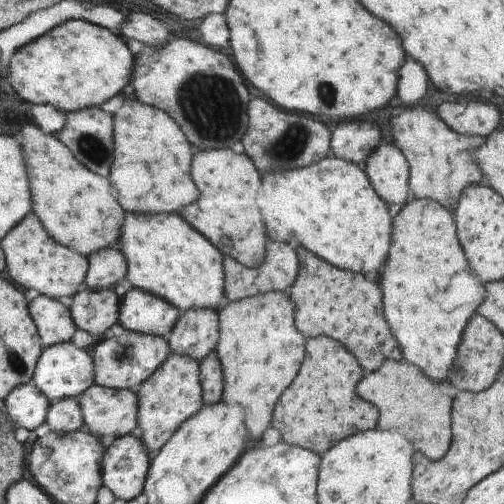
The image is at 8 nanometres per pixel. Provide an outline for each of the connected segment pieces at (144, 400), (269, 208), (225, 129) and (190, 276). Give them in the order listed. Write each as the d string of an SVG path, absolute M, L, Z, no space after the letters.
M171 352L170 356L162 362L162 366L148 380L142 382L138 388L140 399L138 426L142 428L141 440L145 443L146 450L158 452L170 440L178 427L182 426L190 416L198 414L204 406L199 376L199 363L196 360Z
M328 155L316 164L286 170L282 174L264 174L264 194L257 199L257 205L264 219L266 234L273 241L294 245L300 242L306 250L329 262L332 266L350 270L350 272L376 272L384 266L386 256L390 252L390 234L392 234L392 220L389 205L382 202L382 198L374 192L372 184L364 169L350 161Z
M173 36L160 48L144 45L144 52L136 54L134 58L137 62L130 74L129 84L133 86L136 99L148 106L164 110L182 129L189 142L194 144L194 148L197 150L231 149L236 142L242 140L247 129L247 108L250 98L240 72L236 70L226 54L193 40Z
M125 212L121 238L115 245L126 257L126 279L136 288L170 302L180 312L192 308L219 310L224 300L224 255L176 212Z

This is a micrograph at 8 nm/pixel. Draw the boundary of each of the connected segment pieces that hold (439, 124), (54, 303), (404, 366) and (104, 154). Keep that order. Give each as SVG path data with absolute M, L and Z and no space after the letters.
M421 103L405 107L401 114L392 118L392 136L394 144L406 157L409 164L409 188L412 198L430 198L454 213L456 204L460 200L460 194L470 186L484 181L480 167L472 160L474 150L478 150L486 137L468 136L454 132L441 118L436 110L432 112L428 106Z
M36 296L30 302L30 316L44 346L66 342L76 332L76 323L72 322L70 310L64 304L60 304L59 299Z
M385 360L374 372L366 372L356 385L356 394L379 410L378 430L404 434L410 444L430 460L440 460L452 442L452 404L457 390L447 380L436 384L417 366L404 360Z
M85 108L74 112L66 113L64 128L56 135L71 151L78 162L89 167L94 174L102 175L102 178L109 178L109 170L114 162L114 128L112 128L112 116L106 114L100 108Z

